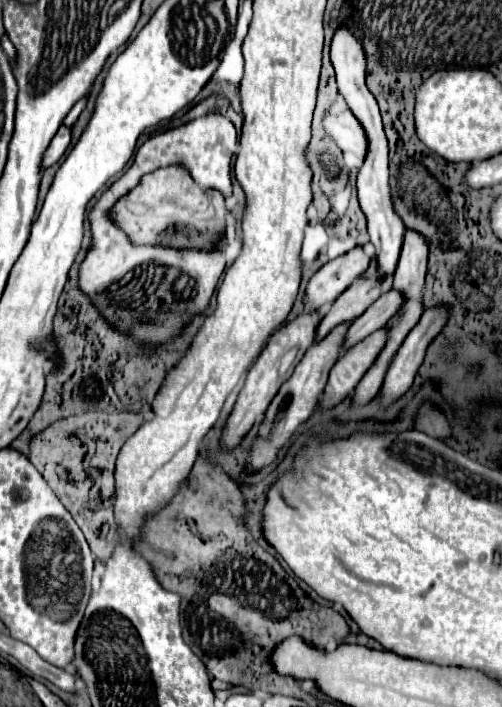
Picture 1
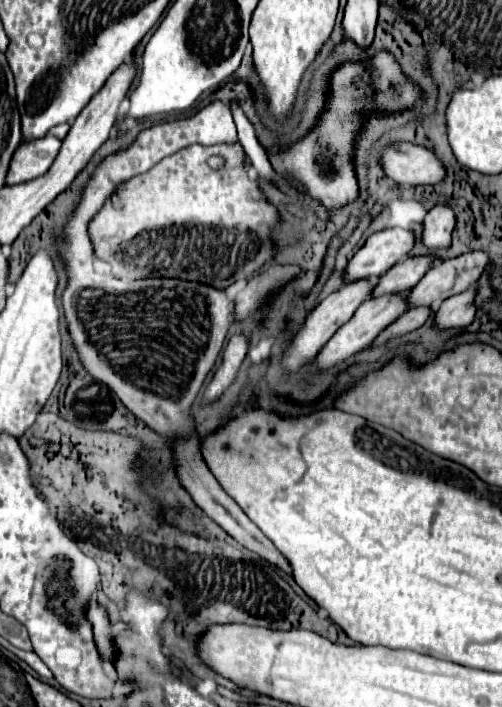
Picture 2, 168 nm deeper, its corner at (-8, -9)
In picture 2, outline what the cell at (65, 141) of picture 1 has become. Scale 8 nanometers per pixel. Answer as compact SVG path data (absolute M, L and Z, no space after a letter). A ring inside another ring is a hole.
M44 136L44 140L36 140L36 144L28 144L28 148L20 144L12 156L6 184L20 184L46 174L54 164L60 146L62 140L56 136Z

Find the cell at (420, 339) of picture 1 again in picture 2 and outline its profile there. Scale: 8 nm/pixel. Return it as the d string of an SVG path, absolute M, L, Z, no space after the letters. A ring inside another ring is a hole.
M466 290L462 294L450 296L442 302L442 306L436 310L434 316L434 328L436 330L448 330L448 328L466 328L474 320L474 290Z

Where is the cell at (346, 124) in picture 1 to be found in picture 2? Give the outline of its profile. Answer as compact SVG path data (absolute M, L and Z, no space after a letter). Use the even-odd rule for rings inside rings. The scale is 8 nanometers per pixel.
M408 142L388 144L380 154L380 166L388 178L394 178L402 186L436 184L436 180L444 180L440 160L426 148Z

